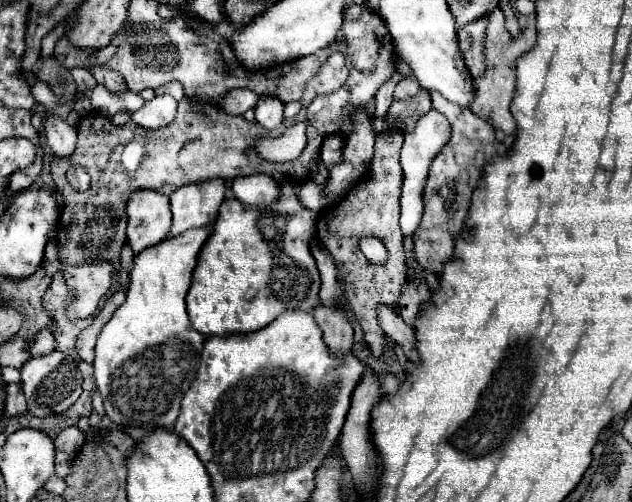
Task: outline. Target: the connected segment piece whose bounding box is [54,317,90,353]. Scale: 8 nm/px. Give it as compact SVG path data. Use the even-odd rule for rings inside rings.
M54 317L54 337L58 341L56 349L58 351L64 351L64 353L70 353L74 349L74 343L76 343L76 337L78 333L90 325L90 319L86 321L78 321L78 323L70 323L68 319L64 317Z

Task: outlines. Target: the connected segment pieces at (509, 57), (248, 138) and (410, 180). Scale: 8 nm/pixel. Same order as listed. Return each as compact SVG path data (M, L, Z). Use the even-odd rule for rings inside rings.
M496 7L490 17L488 17L488 29L486 29L486 73L478 79L474 79L476 83L476 101L472 103L472 111L490 121L496 129L502 129L506 135L514 135L516 133L516 121L514 115L508 113L514 91L516 91L516 59L530 51L536 45L536 15L522 15L515 12L522 27L522 37L520 39L512 39L510 33L506 31L506 19L502 15L502 9Z
M184 97L178 107L178 117L162 131L146 131L132 121L122 127L106 121L102 129L96 129L96 119L82 117L78 123L78 143L74 155L68 155L66 159L52 159L52 179L64 197L64 209L58 225L60 231L56 231L60 261L80 265L84 261L106 259L114 263L116 273L120 267L120 249L126 241L124 207L130 191L134 189L144 187L170 195L182 185L216 177L234 179L252 173L280 173L282 177L294 181L310 177L310 165L318 157L318 149L322 145L322 137L318 139L318 131L314 131L314 127L308 129L306 155L292 163L270 163L254 151L252 137L258 135L256 131L260 131L260 125L256 127L256 123L250 123L240 115L226 115L222 109L220 117L216 117L216 109L210 107L218 105L198 103L196 99L190 101L188 97ZM72 165L84 165L92 177L90 189L78 195L78 199L70 199L70 183L66 181L66 171Z
M430 109L416 127L404 137L402 153L400 153L400 165L402 165L402 195L400 195L400 227L404 237L414 237L414 231L418 229L418 223L422 219L422 191L428 179L428 167L434 159L434 155L448 143L450 139L450 123L448 119L436 111Z

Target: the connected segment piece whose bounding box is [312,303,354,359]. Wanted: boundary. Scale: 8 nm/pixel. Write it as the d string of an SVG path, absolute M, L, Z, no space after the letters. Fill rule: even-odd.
M316 305L312 311L318 327L322 329L324 343L328 345L328 353L336 359L344 359L352 351L352 325L344 319L344 313L338 309L330 309L324 305Z

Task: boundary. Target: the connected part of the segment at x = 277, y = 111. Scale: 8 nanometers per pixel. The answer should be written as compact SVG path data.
M268 95L256 103L254 113L256 113L256 121L264 129L276 129L284 121L284 103L278 103L278 99Z

